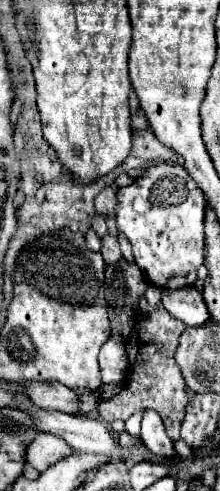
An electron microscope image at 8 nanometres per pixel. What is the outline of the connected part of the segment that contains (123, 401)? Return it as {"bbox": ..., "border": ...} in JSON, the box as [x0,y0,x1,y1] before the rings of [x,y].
{"bbox":[98,295,188,441],"border":[[[144,295],[138,299],[138,303],[134,303],[134,309],[146,315],[136,315],[136,321],[132,325],[132,337],[130,343],[126,345],[128,363],[130,363],[128,385],[112,399],[100,401],[98,413],[100,419],[104,419],[106,423],[114,423],[118,419],[126,421],[136,411],[136,405],[142,405],[144,409],[154,409],[162,417],[168,437],[172,441],[178,441],[188,395],[186,395],[184,377],[174,361],[174,353],[178,349],[178,337],[186,329],[186,325],[178,319],[172,319],[172,315],[162,305],[150,307]]]}

